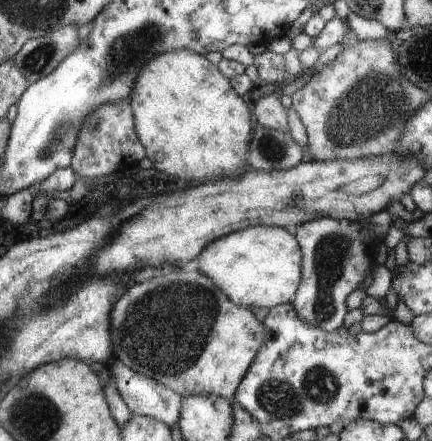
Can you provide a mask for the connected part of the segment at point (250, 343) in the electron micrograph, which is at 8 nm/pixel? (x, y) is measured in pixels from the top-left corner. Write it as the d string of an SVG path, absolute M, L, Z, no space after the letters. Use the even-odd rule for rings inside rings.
M192 264L156 274L130 285L116 306L118 310L110 312L114 356L182 398L216 394L232 399L266 341L266 327L250 308L230 302L212 279L196 272Z

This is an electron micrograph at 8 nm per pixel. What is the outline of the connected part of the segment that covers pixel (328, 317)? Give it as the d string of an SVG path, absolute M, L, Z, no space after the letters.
M330 217L317 218L296 227L302 249L302 280L291 302L298 316L316 328L332 332L342 326L348 310L344 300L365 281L365 273L380 262L382 242L376 240L371 218L352 222Z

